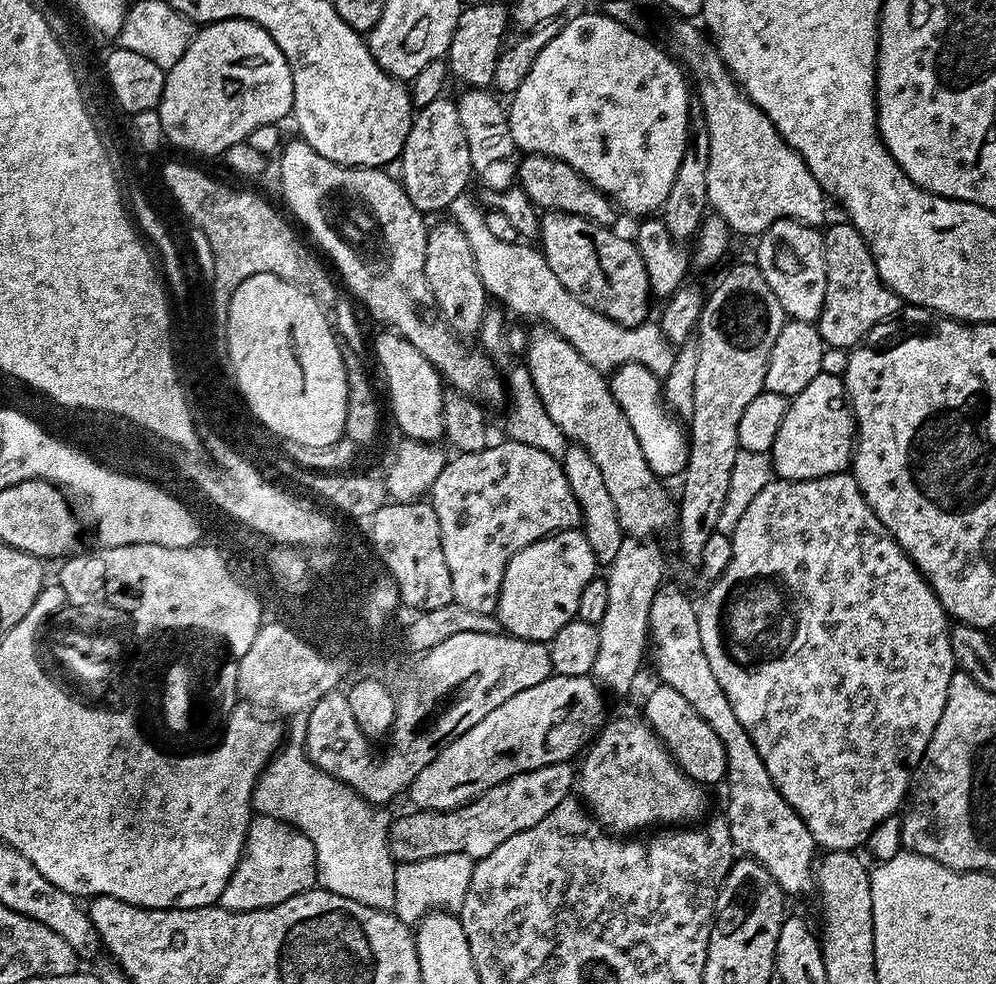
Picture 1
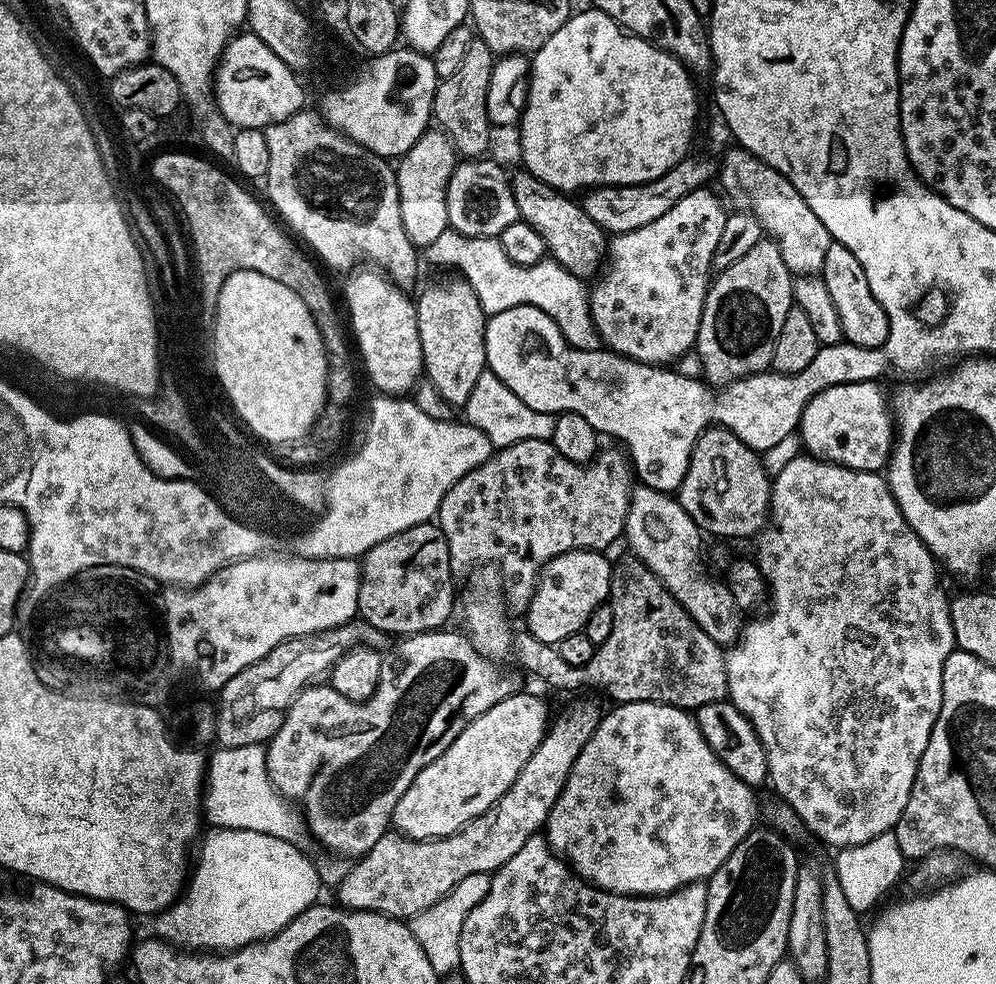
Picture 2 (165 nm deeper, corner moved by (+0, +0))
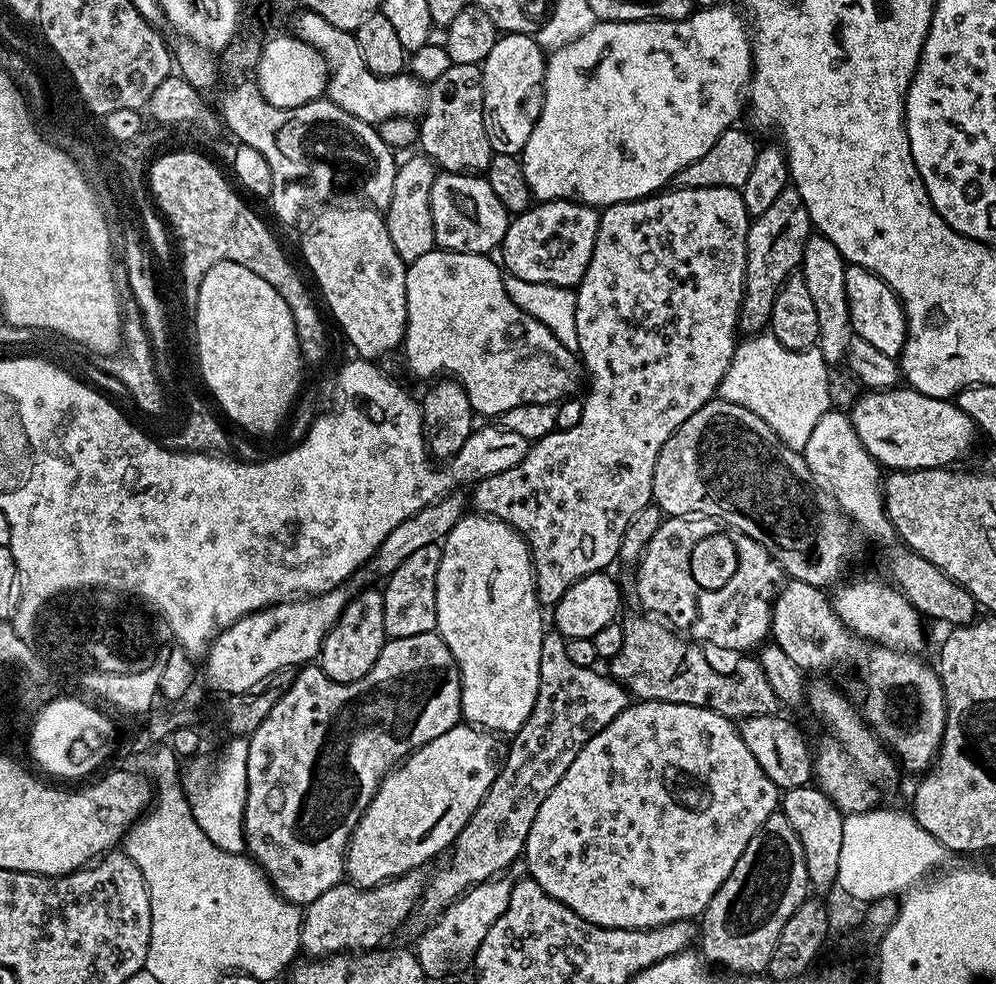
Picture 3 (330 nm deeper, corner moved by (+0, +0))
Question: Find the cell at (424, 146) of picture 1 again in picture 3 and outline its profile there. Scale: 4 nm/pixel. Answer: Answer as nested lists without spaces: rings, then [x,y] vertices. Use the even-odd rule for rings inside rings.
[[[415,155],[405,164],[403,161],[397,167],[390,202],[386,209],[390,242],[407,265],[414,263],[418,258],[422,258],[422,254],[433,251],[437,247],[434,238],[434,218],[430,218],[430,190],[434,186],[438,168],[427,156]]]

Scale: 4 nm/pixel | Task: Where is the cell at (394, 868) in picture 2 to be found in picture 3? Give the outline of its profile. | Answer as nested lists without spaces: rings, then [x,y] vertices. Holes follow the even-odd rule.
[[[419,871],[407,872],[374,888],[361,888],[351,882],[341,882],[326,890],[326,894],[318,894],[318,898],[314,898],[314,902],[303,909],[301,949],[308,954],[360,954],[365,950],[379,949],[380,940],[386,939],[407,916],[411,917],[415,913],[426,883],[425,877],[420,875]]]

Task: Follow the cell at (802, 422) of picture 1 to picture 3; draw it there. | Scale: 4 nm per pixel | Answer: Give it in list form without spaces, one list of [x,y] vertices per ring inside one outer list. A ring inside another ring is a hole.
[[[907,386],[868,390],[863,394],[850,411],[852,426],[862,446],[885,469],[947,468],[963,458],[972,439],[978,436],[972,419],[951,399],[939,400]]]

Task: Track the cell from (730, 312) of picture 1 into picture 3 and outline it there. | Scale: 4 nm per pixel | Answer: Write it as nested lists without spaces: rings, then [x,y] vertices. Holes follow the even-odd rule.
[[[794,186],[786,187],[774,203],[749,223],[746,238],[746,272],[744,274],[744,301],[740,307],[738,328],[744,334],[756,334],[769,323],[774,298],[785,280],[800,267],[800,259],[808,237],[813,235],[812,219],[802,202],[802,194]]]

